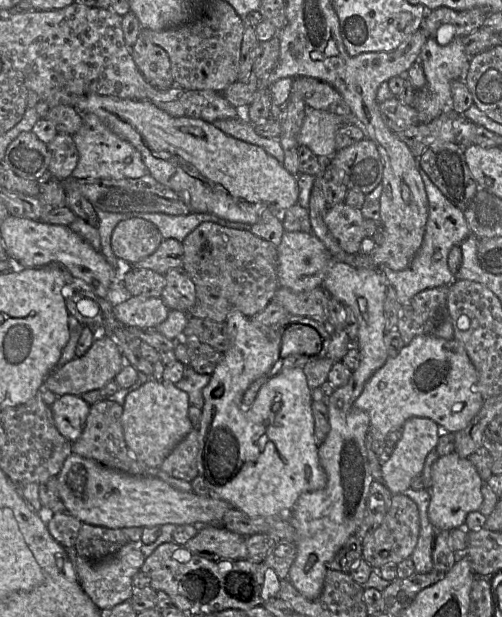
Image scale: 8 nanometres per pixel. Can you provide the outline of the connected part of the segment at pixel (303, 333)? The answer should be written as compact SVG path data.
M295 324L285 332L282 340L282 357L291 355L313 355L322 348L319 331L308 325Z

